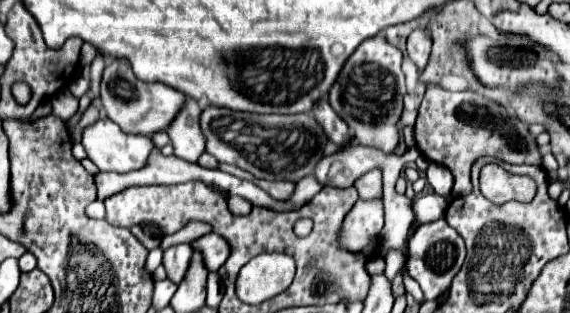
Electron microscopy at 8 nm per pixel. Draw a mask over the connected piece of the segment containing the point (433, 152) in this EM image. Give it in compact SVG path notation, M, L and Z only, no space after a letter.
M438 85L428 87L424 101L420 105L420 113L416 119L416 143L418 143L418 149L422 151L422 155L426 159L440 163L440 165L446 165L452 171L452 175L454 175L452 195L454 197L464 197L472 191L470 176L472 163L482 155L494 155L494 157L510 161L510 163L526 163L526 165L538 163L538 165L542 165L540 151L534 143L534 135L530 135L528 125L522 123L516 115L508 115L502 105L496 105L490 101L486 101L486 103L464 101L464 93L452 93L448 89L438 87Z

